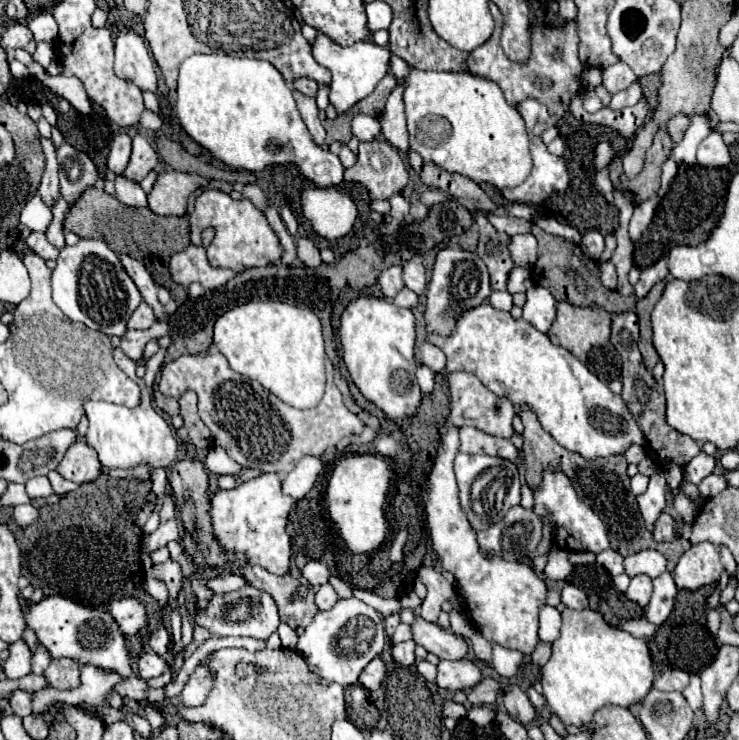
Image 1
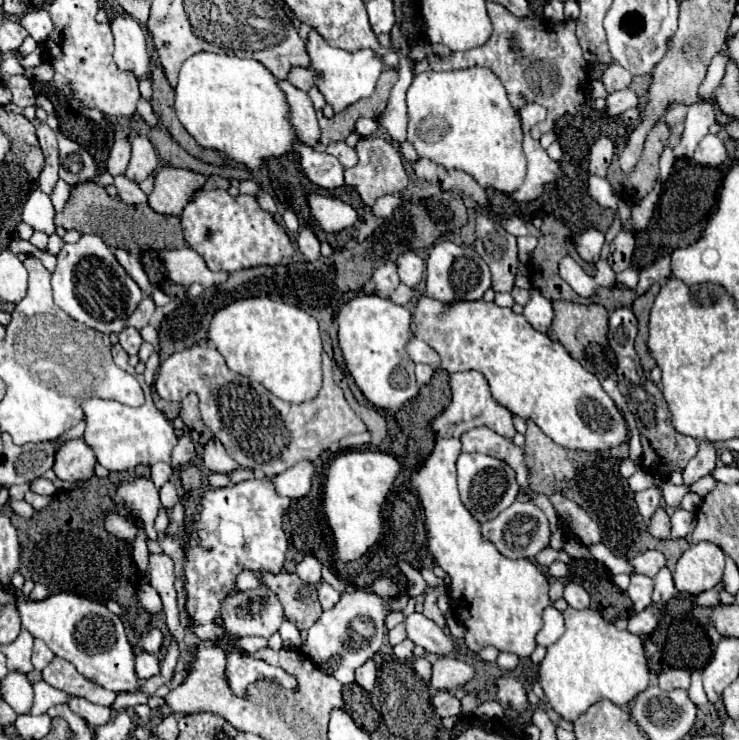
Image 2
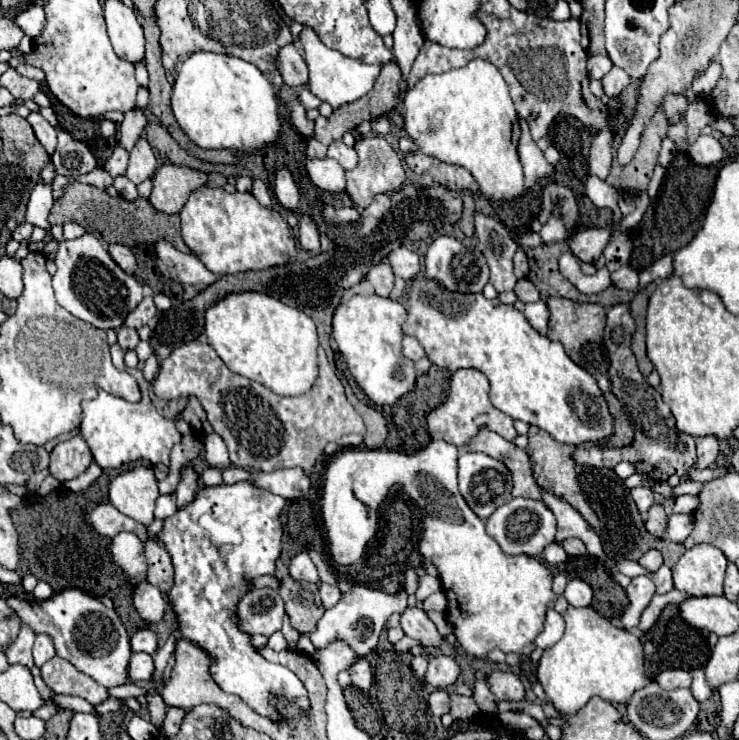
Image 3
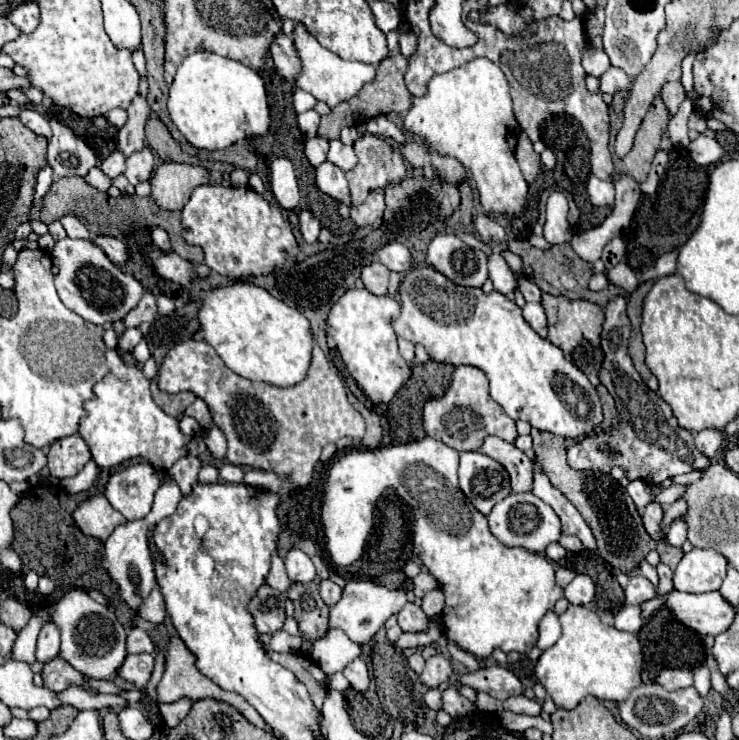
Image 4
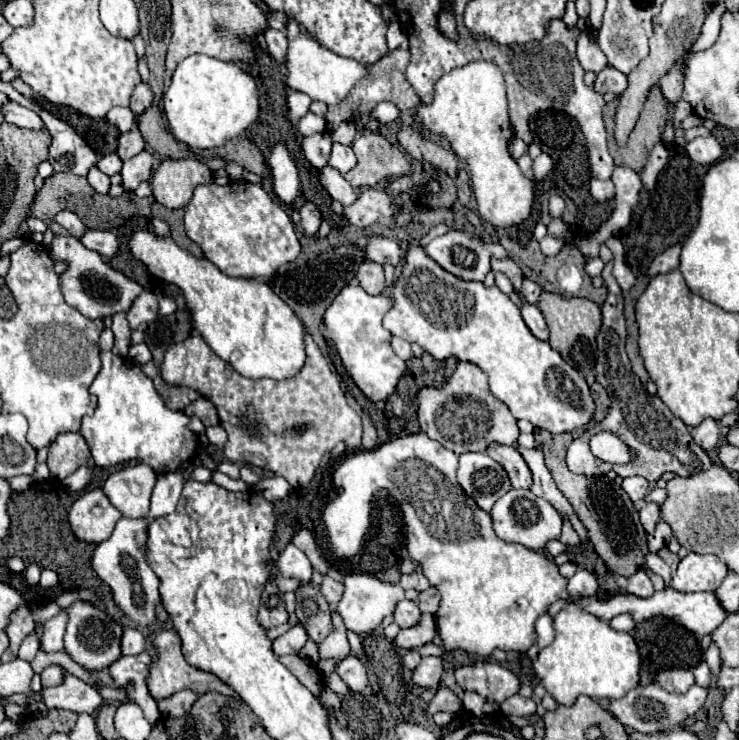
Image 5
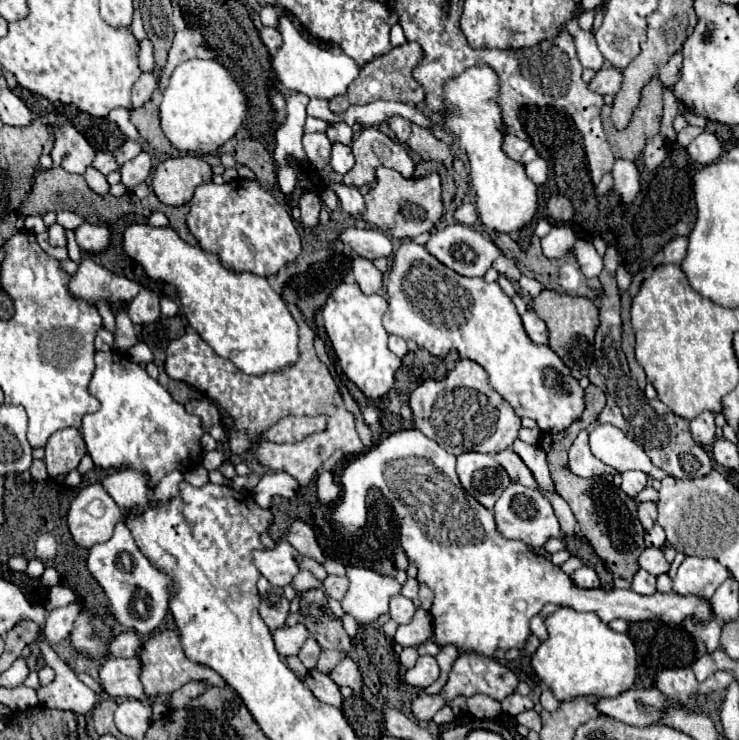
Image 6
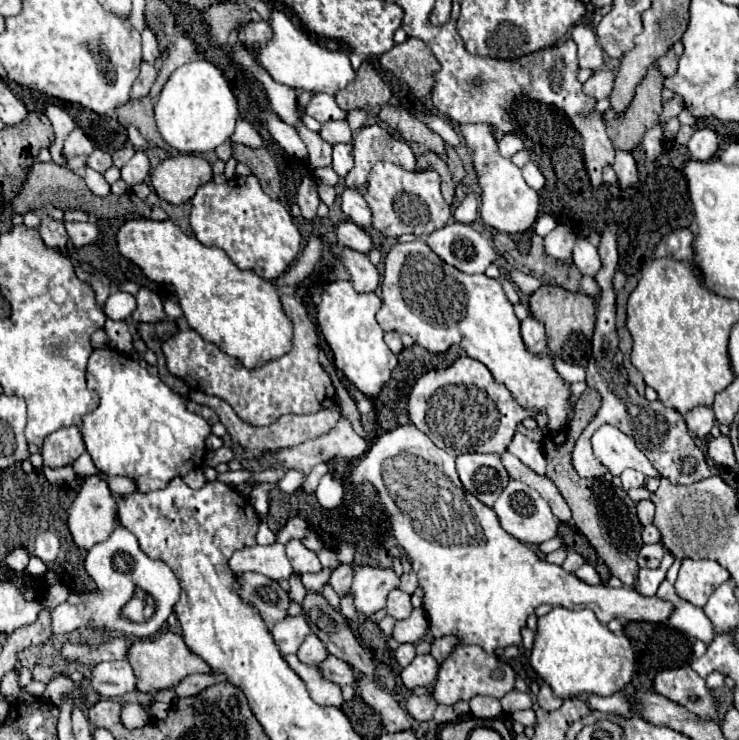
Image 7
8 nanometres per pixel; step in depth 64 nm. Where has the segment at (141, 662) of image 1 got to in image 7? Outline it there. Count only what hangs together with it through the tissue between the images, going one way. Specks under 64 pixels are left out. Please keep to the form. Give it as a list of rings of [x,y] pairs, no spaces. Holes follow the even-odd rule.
[[[128,660],[100,662],[92,670],[90,686],[102,698],[116,698],[116,696],[124,696],[126,692],[136,690],[136,676]]]

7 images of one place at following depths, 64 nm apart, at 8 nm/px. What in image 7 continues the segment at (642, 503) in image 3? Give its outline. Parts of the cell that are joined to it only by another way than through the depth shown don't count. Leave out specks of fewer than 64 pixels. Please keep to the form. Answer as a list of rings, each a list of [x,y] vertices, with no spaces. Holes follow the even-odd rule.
[[[624,470],[622,474],[620,474],[620,478],[622,478],[622,488],[628,492],[630,488],[640,488],[640,486],[644,486],[644,482],[646,482],[646,476],[642,474],[642,472],[636,472],[636,470]]]

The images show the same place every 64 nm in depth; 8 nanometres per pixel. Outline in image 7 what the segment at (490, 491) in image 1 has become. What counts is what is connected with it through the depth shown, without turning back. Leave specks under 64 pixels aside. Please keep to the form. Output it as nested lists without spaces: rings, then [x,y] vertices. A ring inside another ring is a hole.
[[[462,454],[456,458],[456,468],[466,492],[486,506],[494,506],[510,480],[498,454]]]

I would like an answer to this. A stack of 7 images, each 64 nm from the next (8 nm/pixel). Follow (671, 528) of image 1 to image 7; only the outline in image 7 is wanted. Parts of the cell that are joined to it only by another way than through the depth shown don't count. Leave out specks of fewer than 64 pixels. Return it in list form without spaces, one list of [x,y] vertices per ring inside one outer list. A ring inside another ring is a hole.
[[[642,500],[638,502],[638,518],[642,522],[642,526],[650,526],[654,520],[654,504],[650,500]]]

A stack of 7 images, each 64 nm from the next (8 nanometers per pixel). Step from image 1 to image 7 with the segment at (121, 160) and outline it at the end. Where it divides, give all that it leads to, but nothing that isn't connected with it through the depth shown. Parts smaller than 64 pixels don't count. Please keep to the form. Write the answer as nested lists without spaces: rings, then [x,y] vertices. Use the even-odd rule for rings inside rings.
[[[94,150],[94,154],[88,158],[88,166],[94,168],[96,172],[104,174],[112,166],[112,156],[104,150]]]

